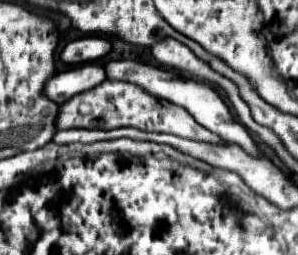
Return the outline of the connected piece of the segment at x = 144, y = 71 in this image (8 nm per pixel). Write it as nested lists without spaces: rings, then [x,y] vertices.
[[[120,60],[120,62],[108,62],[106,64],[106,74],[110,80],[126,80],[126,82],[132,82],[132,84],[138,84],[142,86],[144,90],[148,90],[150,94],[158,96],[158,98],[164,98],[168,102],[174,102],[182,108],[186,108],[194,120],[198,124],[202,124],[204,128],[208,128],[210,132],[222,136],[226,142],[232,142],[232,144],[238,144],[242,146],[244,152],[250,152],[250,156],[254,158],[262,158],[256,142],[252,140],[252,136],[248,134],[248,130],[234,120],[230,108],[226,106],[226,102],[220,98],[220,94],[206,82],[200,82],[200,80],[190,80],[190,78],[182,78],[182,76],[176,76],[176,72],[170,72],[170,70],[164,70],[164,68],[158,68],[158,66],[150,66],[150,64],[142,64],[142,62],[134,62],[134,60]]]

